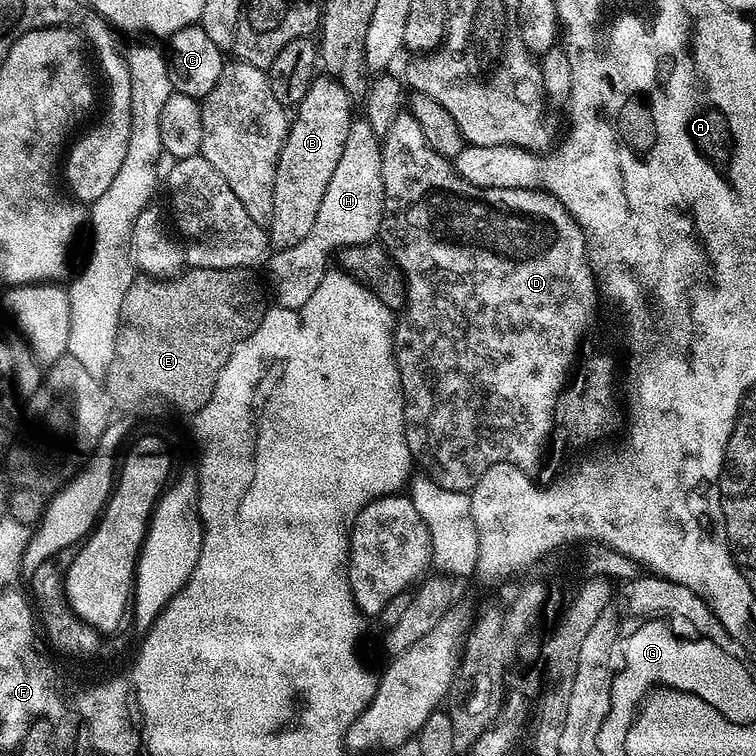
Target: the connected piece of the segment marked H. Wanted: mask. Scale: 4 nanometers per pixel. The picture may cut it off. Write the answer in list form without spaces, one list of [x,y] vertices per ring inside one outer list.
[[[364,118],[352,122],[345,149],[319,203],[317,217],[309,233],[294,247],[277,249],[269,259],[275,303],[279,307],[299,311],[328,271],[332,253],[335,255],[345,248],[367,244],[379,235],[381,214],[384,212],[381,143]]]

